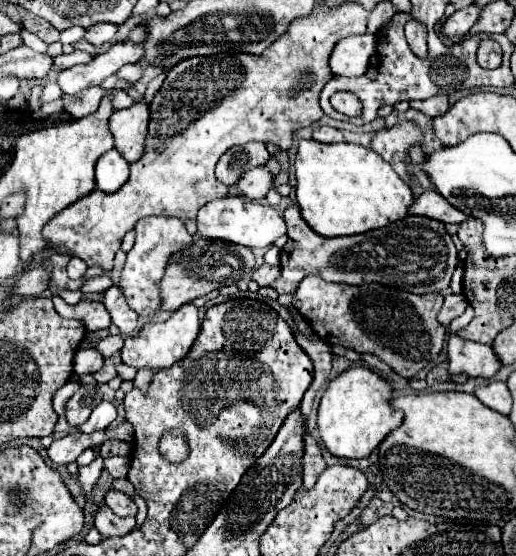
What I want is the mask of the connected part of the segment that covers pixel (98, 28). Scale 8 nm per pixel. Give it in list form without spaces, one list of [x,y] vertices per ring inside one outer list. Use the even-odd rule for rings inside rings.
[[[97,22],[85,30],[85,40],[93,46],[103,46],[107,42],[113,42],[117,36],[117,24],[111,22]]]

